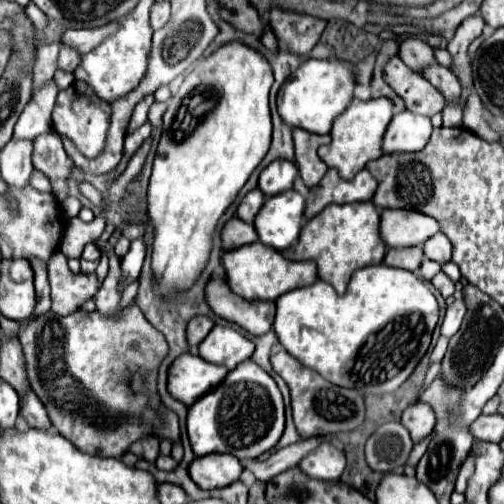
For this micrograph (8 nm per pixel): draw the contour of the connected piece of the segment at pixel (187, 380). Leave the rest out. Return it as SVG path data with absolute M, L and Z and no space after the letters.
M184 353L172 363L168 371L168 391L174 399L190 407L196 403L196 399L216 389L226 373L228 369L222 365L214 365L198 355Z

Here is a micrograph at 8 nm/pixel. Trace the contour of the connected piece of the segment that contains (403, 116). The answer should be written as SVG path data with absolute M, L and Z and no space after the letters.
M402 111L394 115L384 135L384 153L392 151L420 151L426 147L432 135L432 121L426 115L416 115L412 111Z

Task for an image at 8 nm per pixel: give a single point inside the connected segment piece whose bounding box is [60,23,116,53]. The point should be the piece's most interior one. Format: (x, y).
(85, 40)

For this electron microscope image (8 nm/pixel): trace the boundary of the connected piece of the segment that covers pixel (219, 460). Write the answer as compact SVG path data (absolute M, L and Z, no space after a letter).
M204 455L190 465L190 477L202 489L228 487L240 479L244 465L232 455Z

